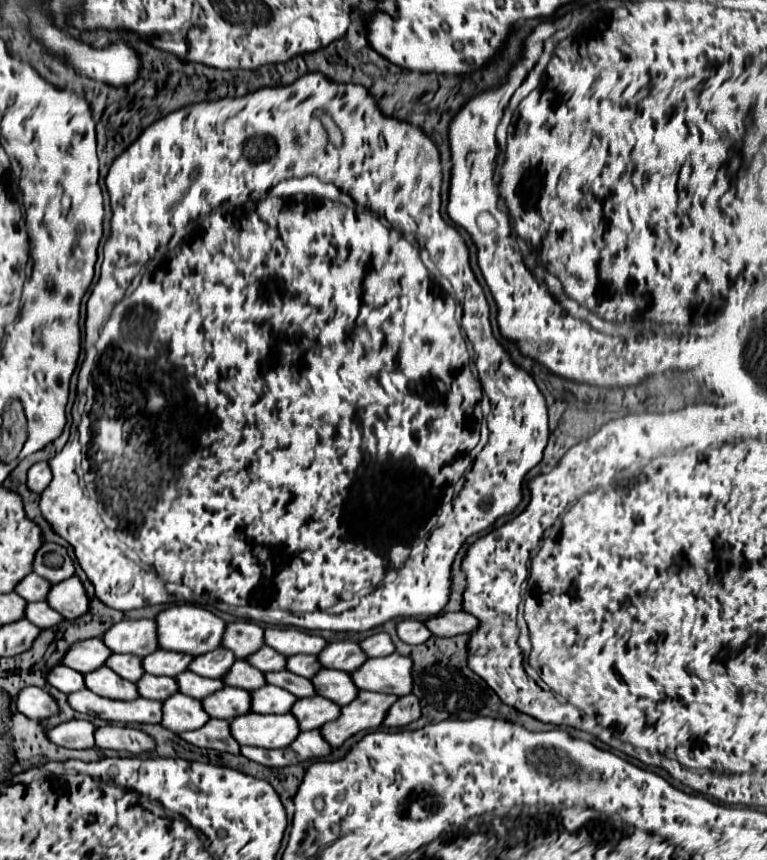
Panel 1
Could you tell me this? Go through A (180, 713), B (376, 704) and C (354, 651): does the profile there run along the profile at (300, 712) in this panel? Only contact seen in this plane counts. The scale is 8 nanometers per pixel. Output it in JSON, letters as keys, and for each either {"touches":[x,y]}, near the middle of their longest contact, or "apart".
{"A":"apart","B":{"touches":[334,720]},"C":"apart"}

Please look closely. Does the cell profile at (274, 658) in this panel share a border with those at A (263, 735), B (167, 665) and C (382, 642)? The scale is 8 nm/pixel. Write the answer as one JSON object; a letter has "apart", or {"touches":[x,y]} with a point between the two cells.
{"A":"apart","B":"apart","C":"apart"}

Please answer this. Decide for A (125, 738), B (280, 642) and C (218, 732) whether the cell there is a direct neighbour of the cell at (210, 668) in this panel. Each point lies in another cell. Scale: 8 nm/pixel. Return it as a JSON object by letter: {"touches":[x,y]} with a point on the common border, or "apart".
{"A":"apart","B":"apart","C":"apart"}

